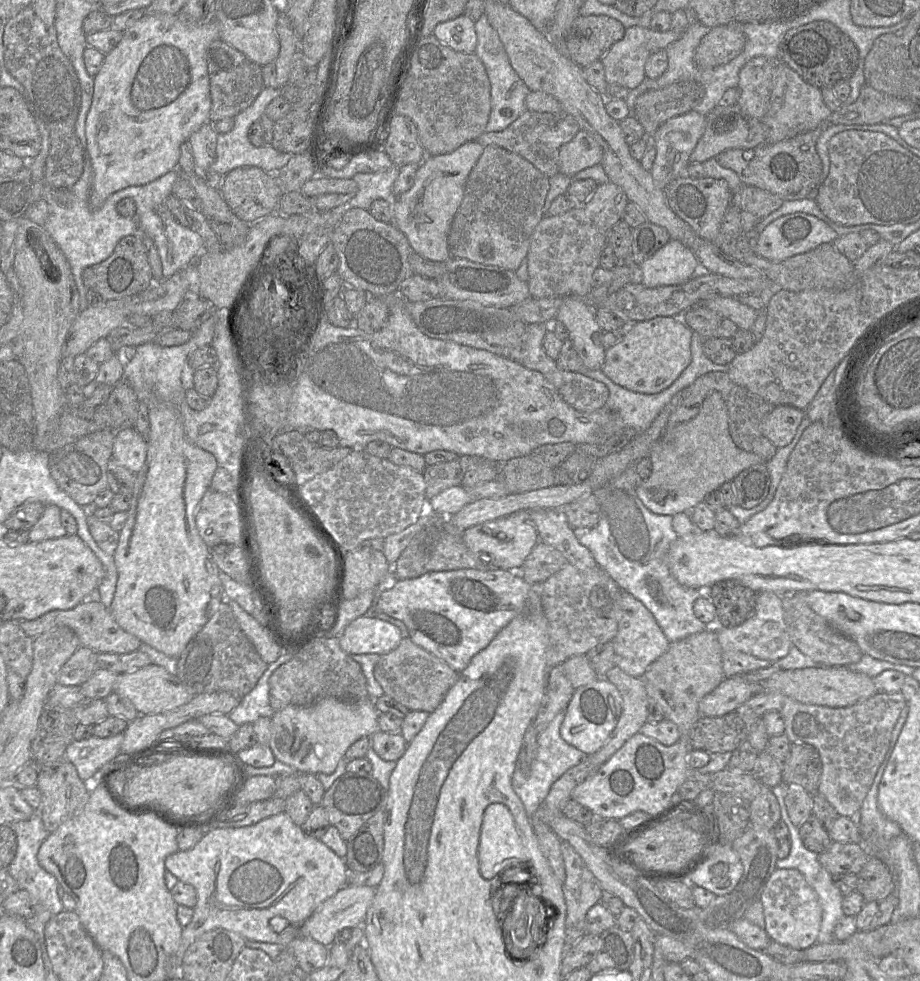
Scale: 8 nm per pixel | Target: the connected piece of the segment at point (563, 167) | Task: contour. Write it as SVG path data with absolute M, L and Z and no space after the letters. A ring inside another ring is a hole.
M580 129L574 138L559 152L559 173L573 177L579 171L600 164L602 147L587 131Z

